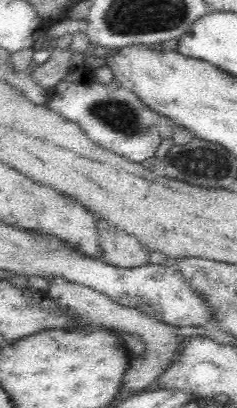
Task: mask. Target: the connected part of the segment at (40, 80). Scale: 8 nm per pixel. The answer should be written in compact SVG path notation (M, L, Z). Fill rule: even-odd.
M54 47L51 57L43 65L39 65L31 77L34 83L48 90L58 81L79 66L83 65L84 53L71 53L62 48Z

